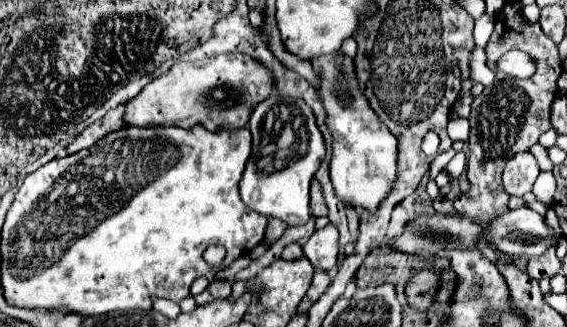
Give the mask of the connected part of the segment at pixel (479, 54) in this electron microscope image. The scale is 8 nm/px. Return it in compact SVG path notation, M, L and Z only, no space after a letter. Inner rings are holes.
M474 47L472 55L470 55L470 79L482 83L484 87L490 85L490 79L494 79L494 71L488 69L486 65L486 53L482 47Z

